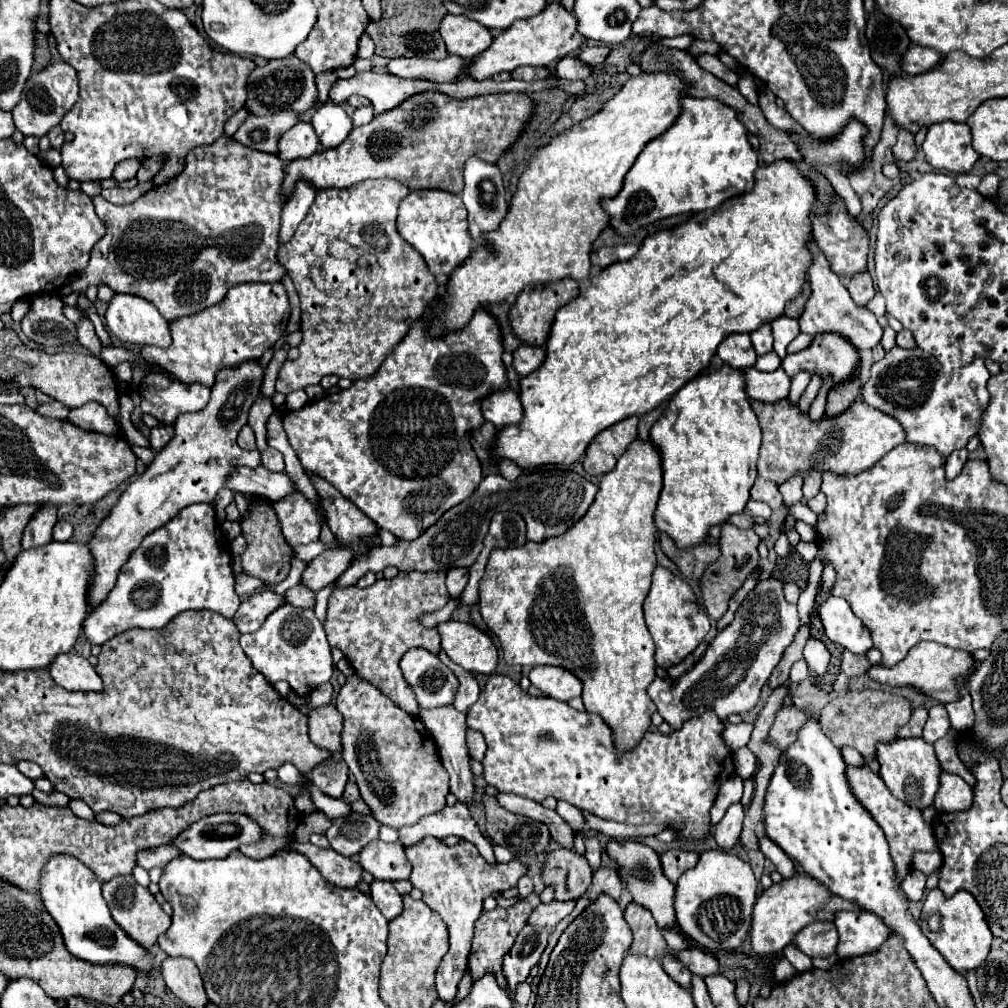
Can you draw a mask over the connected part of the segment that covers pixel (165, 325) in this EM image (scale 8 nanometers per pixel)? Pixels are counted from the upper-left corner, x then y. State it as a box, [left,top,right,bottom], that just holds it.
[107,294,171,348]

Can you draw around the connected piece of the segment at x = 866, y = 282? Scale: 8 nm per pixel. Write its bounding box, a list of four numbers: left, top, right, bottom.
[847,272,875,306]

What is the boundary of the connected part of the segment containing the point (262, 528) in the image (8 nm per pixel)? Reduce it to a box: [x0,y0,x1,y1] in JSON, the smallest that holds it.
[241,504,293,586]

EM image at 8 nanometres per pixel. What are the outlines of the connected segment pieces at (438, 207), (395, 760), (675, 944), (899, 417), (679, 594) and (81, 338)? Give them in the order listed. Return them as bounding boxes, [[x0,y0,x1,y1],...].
[[397,190,473,276],[337,676,449,830],[663,930,689,950],[861,346,991,456],[643,566,711,670],[77,316,101,359]]

